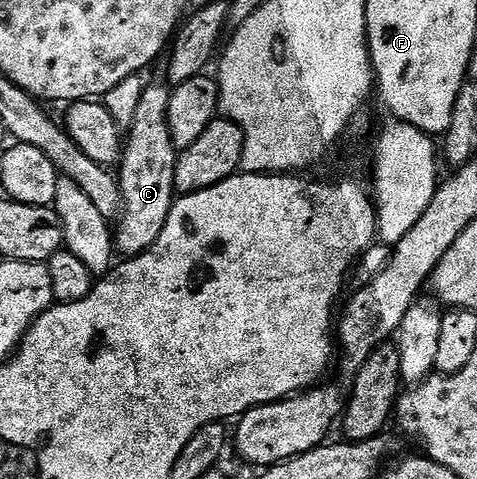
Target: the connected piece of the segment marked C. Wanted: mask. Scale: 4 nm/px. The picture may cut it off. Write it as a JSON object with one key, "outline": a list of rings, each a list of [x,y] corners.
{"outline":[[[146,83],[133,123],[128,125],[123,140],[119,161],[121,214],[115,224],[115,248],[125,258],[135,257],[155,243],[159,234],[163,234],[163,226],[167,226],[167,214],[171,214],[173,209],[177,192],[175,166],[179,153],[171,142],[169,129],[170,91],[168,83]]]}

